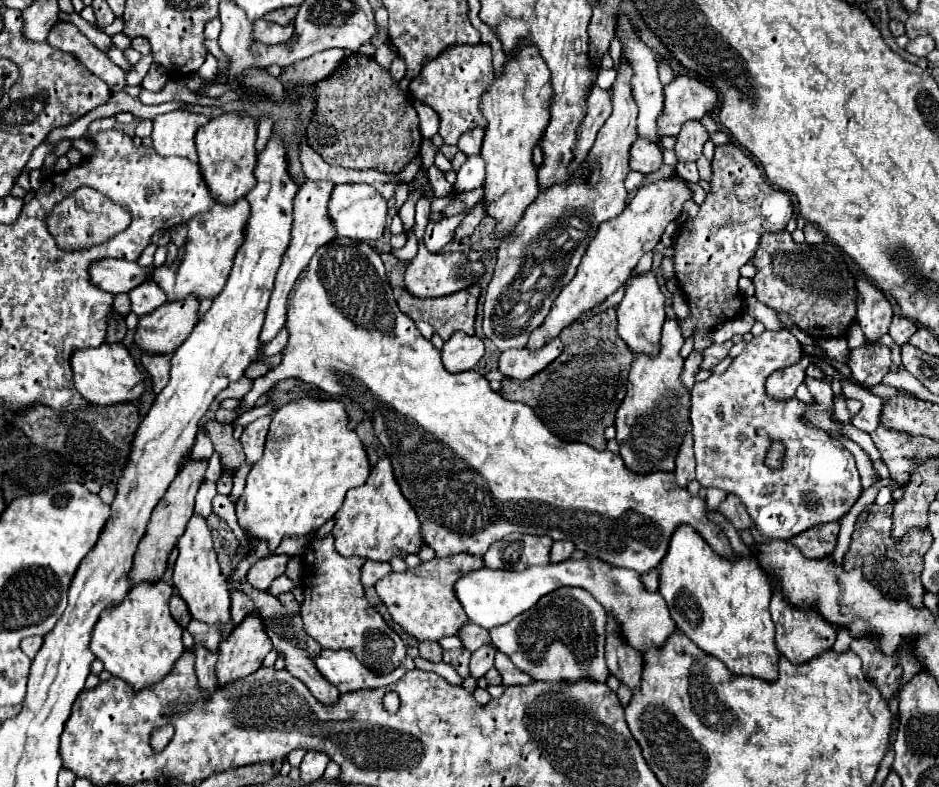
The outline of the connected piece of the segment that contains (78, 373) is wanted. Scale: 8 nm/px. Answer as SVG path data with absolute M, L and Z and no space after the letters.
M102 344L98 348L76 350L70 358L74 372L76 390L90 402L98 406L114 406L124 402L134 402L144 394L144 374L138 370L134 358L124 344Z

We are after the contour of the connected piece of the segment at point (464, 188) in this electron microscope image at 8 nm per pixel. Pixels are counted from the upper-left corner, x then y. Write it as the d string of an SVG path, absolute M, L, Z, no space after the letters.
M474 154L458 170L458 180L454 188L458 192L468 192L468 190L480 188L482 184L484 184L484 160L478 154Z

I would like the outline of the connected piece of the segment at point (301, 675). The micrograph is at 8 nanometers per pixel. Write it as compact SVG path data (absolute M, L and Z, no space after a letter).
M232 574L228 576L228 590L230 590L230 598L232 598L232 620L234 624L238 626L248 614L258 614L260 620L264 622L264 630L268 634L268 638L272 640L272 648L284 656L284 670L288 670L294 678L302 680L308 690L314 694L314 698L318 698L322 704L330 706L330 704L336 704L338 698L340 698L340 692L336 686L332 686L328 680L324 680L316 666L312 666L312 658L316 658L316 654L320 654L320 644L314 640L314 638L308 638L306 630L304 630L304 624L302 624L302 618L300 614L290 614L276 596L268 594L268 592L260 592L252 586L248 586L246 578L242 578L242 584L238 588L232 588L230 586L230 580L232 580Z

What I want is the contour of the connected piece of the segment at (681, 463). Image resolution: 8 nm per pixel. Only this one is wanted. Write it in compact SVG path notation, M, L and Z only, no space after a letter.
M692 430L684 436L684 442L680 446L680 452L676 456L676 484L686 488L694 480L694 454L692 454Z

